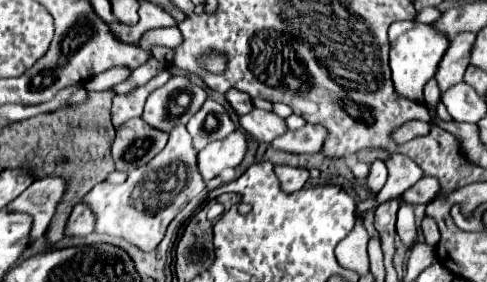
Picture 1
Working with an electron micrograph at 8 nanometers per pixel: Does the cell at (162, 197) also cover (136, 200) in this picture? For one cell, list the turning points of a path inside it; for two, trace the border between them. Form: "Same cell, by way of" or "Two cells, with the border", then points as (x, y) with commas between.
Same cell, by way of (149, 201)

